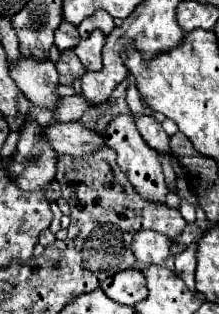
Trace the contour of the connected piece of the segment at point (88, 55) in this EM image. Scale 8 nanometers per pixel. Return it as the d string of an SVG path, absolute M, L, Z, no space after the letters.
M94 31L88 39L82 39L76 47L74 53L78 55L78 59L86 65L88 71L100 71L102 69L102 47L104 47L104 37L102 31Z

